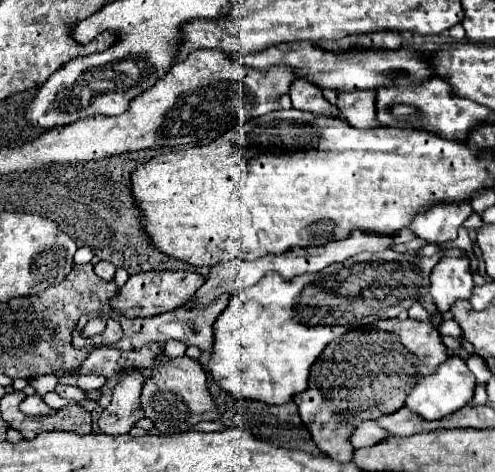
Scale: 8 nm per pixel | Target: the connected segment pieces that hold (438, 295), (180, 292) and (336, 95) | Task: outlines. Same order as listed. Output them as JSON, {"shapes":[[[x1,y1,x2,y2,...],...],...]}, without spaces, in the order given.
{"shapes":[[[444,256,430,274,430,296,438,312,448,312,456,300,468,300,472,296,472,274,468,258]],[[140,272,128,278,126,286,120,290,120,294,110,302,114,310,124,314,126,318,138,318,138,316,156,316,162,312,170,312,174,308,180,308,188,304,198,288,204,284,204,276,196,272]],[[332,89,322,90,324,97,338,106,342,118,354,128,380,128,376,118,376,90,354,90,340,93]]]}

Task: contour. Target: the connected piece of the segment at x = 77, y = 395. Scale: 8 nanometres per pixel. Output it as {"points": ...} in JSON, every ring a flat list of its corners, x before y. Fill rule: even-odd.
{"points":[[58,384,56,388,54,388,54,392,58,394,58,396,62,396,62,398,70,398,70,400,86,400,86,394,80,390,80,388,76,388,76,386,62,386,62,384]]}

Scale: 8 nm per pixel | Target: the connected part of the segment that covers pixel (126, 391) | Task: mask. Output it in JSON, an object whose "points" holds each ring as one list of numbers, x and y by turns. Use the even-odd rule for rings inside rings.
{"points":[[126,368,122,378,112,390,112,400,104,408,98,420,98,428,102,434,128,434,132,426,144,418,144,410,140,404,140,390,142,390,144,376,140,370]]}

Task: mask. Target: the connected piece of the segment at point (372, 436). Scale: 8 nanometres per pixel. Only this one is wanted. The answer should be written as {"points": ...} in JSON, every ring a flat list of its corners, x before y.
{"points":[[364,422,360,428,354,430,352,434,352,446,364,448,364,446,374,446,390,436,388,430,380,428,376,422]]}

